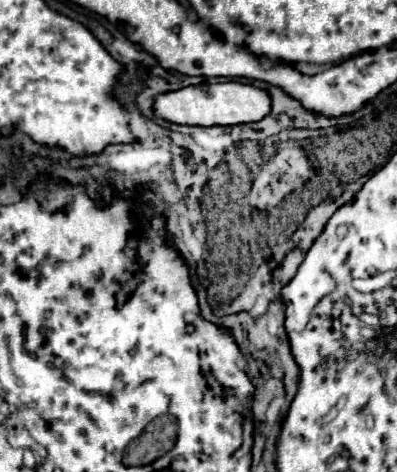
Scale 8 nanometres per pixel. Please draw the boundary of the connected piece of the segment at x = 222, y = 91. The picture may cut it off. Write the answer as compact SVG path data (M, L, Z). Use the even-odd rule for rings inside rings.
M236 81L214 83L214 85L200 83L194 87L184 87L180 91L158 95L158 99L154 101L154 113L158 117L178 125L198 125L198 127L256 123L262 121L270 113L270 109L272 109L272 97L268 91Z

